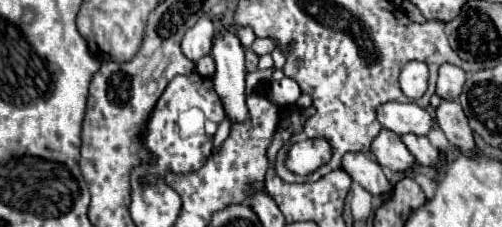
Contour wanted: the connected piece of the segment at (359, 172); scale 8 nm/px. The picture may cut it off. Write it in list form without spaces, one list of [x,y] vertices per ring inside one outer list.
[[[346,153],[342,159],[342,169],[352,177],[354,183],[362,185],[372,195],[384,195],[392,191],[392,183],[384,175],[378,161],[364,153]]]

